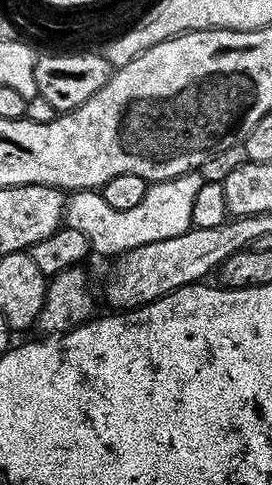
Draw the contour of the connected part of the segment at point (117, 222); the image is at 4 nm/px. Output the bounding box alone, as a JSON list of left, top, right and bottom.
[66,171,205,258]

